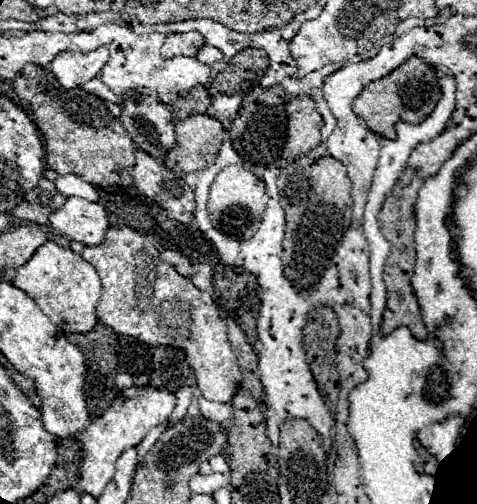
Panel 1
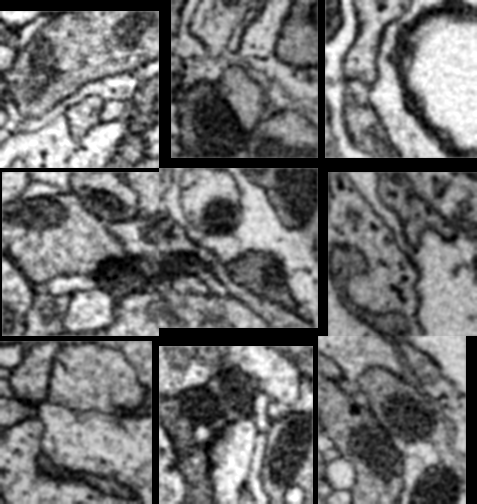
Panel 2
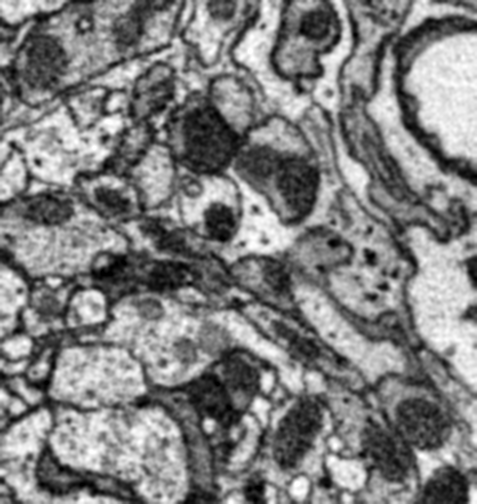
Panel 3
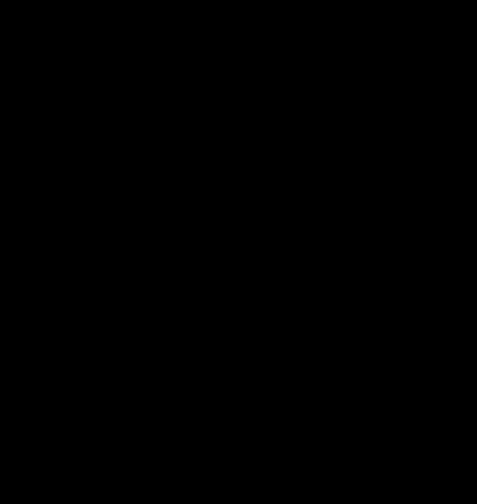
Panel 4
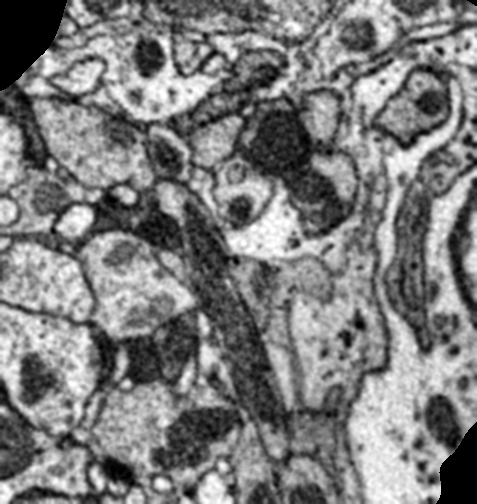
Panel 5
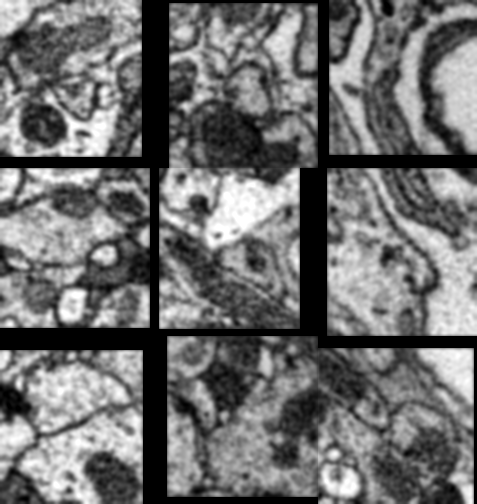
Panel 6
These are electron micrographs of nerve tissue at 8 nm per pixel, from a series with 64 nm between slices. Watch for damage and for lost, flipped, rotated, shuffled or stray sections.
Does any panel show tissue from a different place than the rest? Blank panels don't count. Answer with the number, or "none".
none

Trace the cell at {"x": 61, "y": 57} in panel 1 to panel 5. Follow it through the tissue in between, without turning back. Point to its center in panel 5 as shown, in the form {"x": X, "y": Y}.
{"x": 84, "y": 78}

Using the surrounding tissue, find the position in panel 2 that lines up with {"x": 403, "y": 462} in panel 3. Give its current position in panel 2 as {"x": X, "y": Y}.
{"x": 392, "y": 461}

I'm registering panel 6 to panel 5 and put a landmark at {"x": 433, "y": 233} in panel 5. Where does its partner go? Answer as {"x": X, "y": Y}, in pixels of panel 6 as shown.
{"x": 405, "y": 120}

